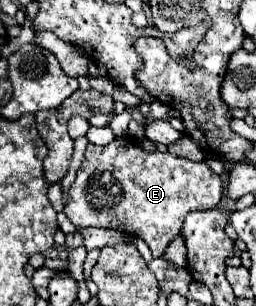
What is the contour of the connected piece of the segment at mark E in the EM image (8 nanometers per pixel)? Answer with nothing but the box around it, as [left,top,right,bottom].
[64,136,224,256]

